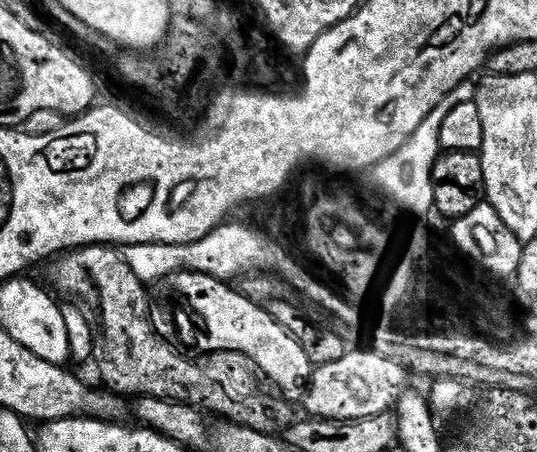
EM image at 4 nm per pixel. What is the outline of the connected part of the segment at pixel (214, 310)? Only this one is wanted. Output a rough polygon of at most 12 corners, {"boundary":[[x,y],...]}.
{"boundary":[[208,273],[159,282],[185,350],[235,353],[281,394],[314,367],[267,308]]}

